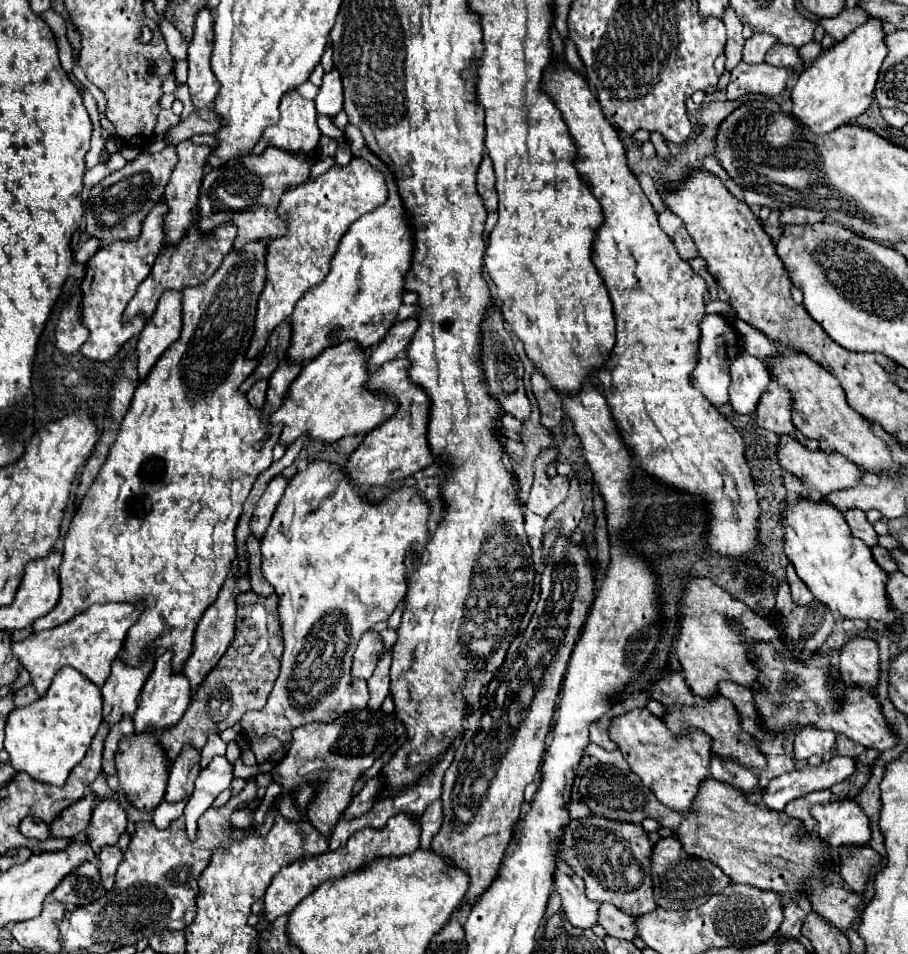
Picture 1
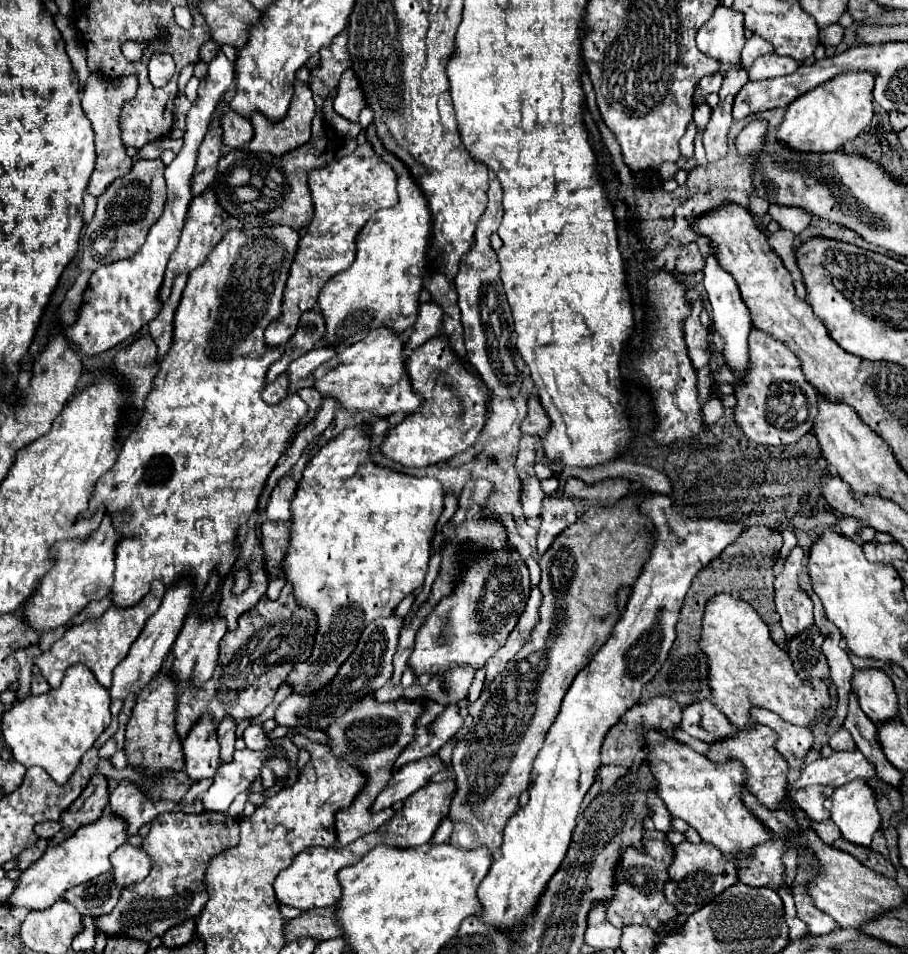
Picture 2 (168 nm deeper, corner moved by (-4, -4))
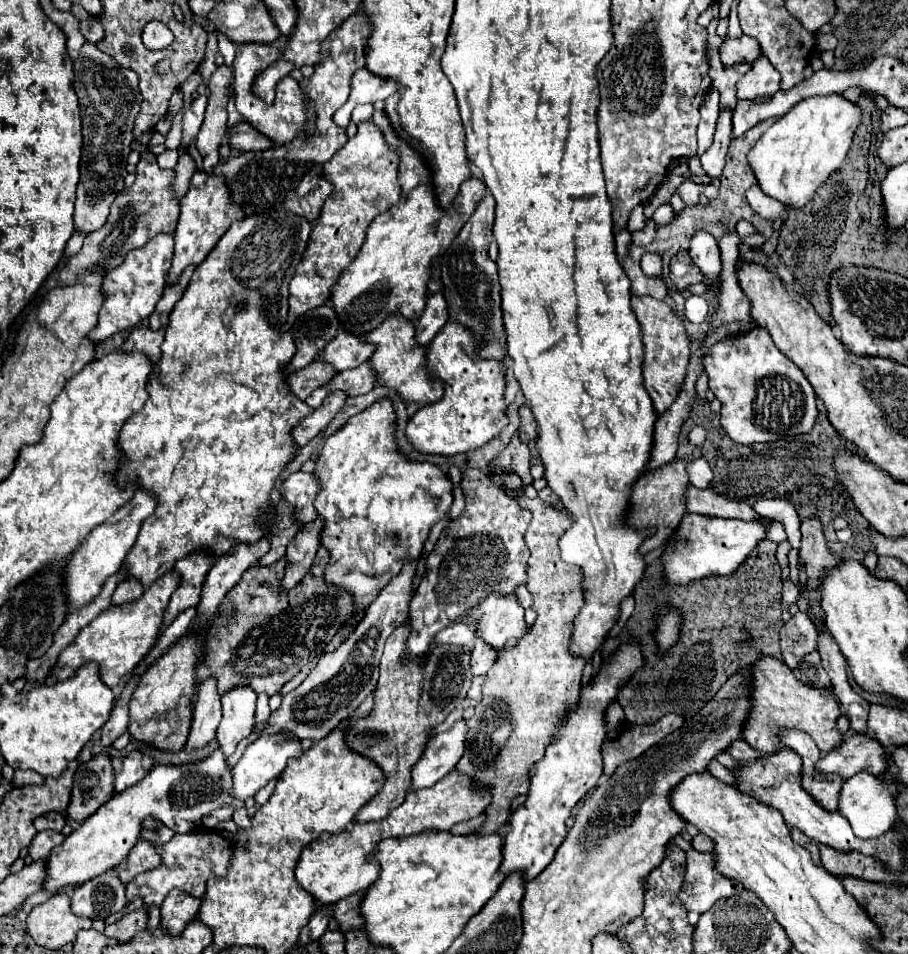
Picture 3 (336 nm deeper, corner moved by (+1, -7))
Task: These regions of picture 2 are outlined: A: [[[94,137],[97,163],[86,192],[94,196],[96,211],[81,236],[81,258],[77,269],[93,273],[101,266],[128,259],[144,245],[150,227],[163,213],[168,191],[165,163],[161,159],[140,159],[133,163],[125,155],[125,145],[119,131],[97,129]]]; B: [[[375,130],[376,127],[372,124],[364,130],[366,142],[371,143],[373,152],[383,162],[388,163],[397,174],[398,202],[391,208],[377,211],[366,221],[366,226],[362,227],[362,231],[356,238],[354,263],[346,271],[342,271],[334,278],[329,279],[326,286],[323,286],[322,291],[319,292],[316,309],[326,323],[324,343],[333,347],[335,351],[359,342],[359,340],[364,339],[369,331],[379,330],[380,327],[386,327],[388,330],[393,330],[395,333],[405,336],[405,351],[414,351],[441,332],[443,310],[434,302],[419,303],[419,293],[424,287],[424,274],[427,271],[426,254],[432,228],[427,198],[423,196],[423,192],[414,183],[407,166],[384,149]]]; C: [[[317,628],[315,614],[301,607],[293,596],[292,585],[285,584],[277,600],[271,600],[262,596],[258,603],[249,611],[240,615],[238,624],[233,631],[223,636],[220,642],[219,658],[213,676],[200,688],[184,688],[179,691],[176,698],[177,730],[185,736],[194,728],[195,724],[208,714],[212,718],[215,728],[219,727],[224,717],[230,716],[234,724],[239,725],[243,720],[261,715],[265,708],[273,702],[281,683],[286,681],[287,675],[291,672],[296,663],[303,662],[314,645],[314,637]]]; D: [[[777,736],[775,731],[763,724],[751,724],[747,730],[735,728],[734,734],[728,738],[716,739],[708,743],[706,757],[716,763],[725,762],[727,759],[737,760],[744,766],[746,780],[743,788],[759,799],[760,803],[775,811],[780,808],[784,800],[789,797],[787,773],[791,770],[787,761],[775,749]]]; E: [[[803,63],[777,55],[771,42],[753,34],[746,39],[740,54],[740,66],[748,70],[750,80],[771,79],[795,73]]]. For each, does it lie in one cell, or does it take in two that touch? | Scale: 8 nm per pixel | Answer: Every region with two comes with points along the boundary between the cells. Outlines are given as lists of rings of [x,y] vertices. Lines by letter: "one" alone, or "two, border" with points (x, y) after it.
A: two, border (134, 163), (125, 174), (116, 178), (95, 199)
B: two, border (420, 304), (414, 323), (408, 329), (406, 335)
C: one
D: one
E: two, border (774, 52), (761, 54), (750, 65), (748, 70)

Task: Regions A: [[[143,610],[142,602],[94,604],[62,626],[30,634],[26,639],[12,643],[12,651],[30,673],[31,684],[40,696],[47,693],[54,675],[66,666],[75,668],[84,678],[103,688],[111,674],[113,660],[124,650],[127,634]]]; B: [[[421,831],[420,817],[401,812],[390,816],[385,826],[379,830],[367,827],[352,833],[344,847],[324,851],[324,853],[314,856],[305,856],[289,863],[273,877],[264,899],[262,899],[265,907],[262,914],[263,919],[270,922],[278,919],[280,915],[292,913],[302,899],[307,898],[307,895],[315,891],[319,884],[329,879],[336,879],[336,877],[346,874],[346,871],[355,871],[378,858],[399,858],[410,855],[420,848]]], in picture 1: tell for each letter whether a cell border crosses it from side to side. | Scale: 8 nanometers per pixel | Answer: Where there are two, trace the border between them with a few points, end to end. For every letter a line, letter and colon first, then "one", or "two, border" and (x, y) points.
A: one
B: one

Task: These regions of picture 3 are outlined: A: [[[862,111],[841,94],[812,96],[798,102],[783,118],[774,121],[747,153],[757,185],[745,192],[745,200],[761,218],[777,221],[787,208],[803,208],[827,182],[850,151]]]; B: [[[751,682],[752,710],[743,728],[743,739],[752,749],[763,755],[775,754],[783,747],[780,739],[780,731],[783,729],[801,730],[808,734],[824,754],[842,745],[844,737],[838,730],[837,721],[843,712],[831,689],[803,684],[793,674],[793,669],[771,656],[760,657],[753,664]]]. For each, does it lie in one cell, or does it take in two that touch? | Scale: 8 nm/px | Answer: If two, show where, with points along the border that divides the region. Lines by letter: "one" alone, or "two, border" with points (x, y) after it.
A: two, border (756, 185), (771, 197), (786, 208)
B: one

